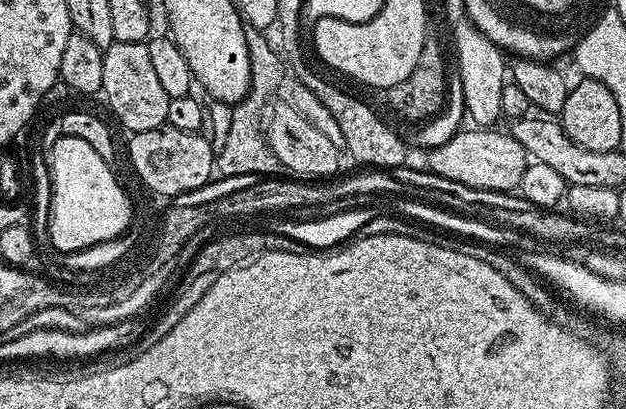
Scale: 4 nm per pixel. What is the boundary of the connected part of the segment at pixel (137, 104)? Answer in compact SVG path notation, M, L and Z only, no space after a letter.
M114 40L103 52L102 62L104 63L102 93L110 104L115 119L124 128L130 129L131 134L162 128L166 124L171 97L164 91L156 70L152 68L152 59L148 56L148 44L120 43Z

